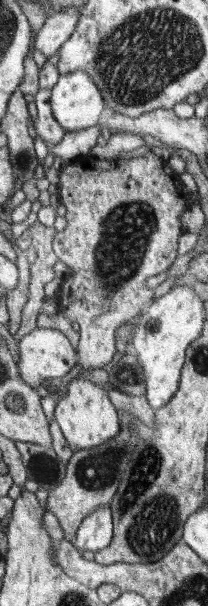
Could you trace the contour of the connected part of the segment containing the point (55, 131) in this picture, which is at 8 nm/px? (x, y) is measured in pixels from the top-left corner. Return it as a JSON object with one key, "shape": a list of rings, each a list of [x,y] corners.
{"shape":[[[39,89],[35,95],[35,104],[37,107],[37,119],[35,122],[35,130],[37,136],[41,136],[48,146],[56,145],[66,133],[59,122],[55,120],[53,112],[51,112],[51,90]]]}

